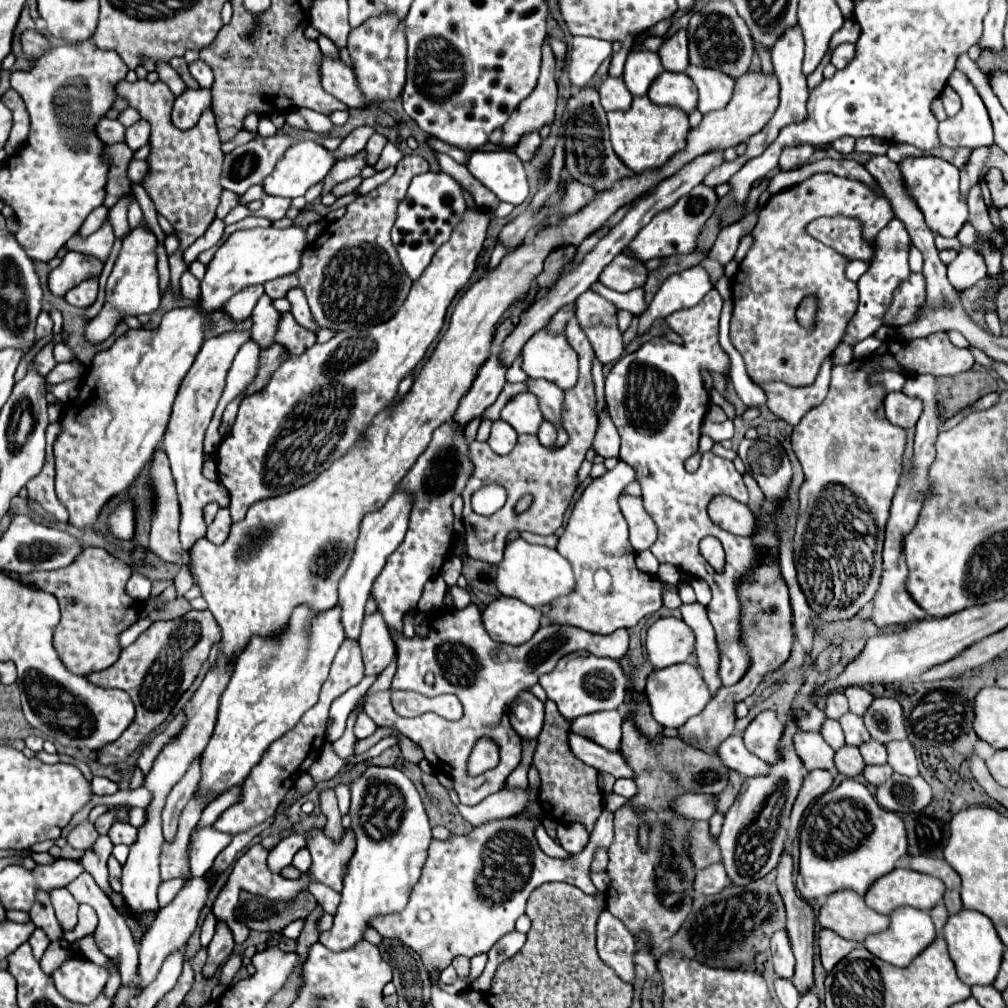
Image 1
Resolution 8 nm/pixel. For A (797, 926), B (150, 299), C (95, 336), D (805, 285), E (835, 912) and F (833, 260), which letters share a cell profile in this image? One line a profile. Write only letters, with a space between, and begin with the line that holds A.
A
B C
D F
E

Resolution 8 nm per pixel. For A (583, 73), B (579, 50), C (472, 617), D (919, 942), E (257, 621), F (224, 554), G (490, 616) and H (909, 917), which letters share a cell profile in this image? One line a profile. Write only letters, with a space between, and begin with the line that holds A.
A B
C
D H
E F
G

